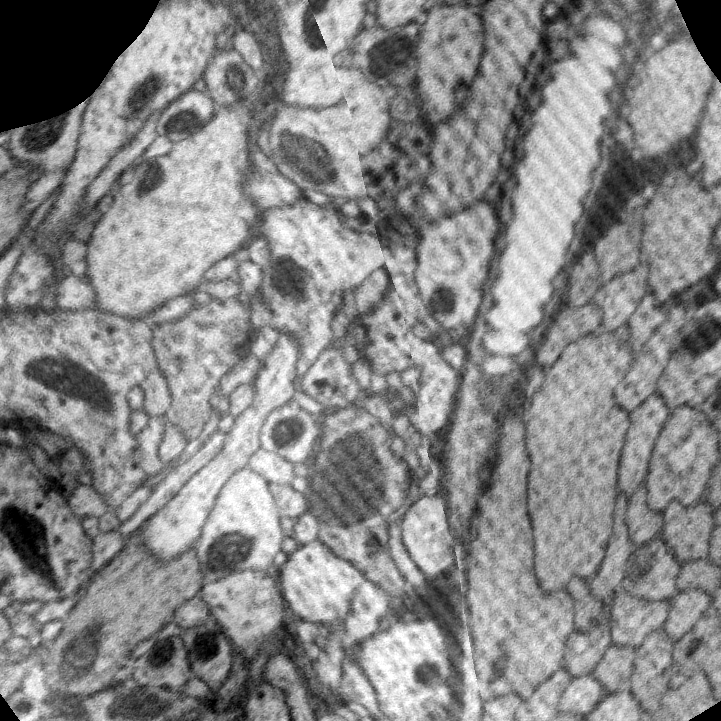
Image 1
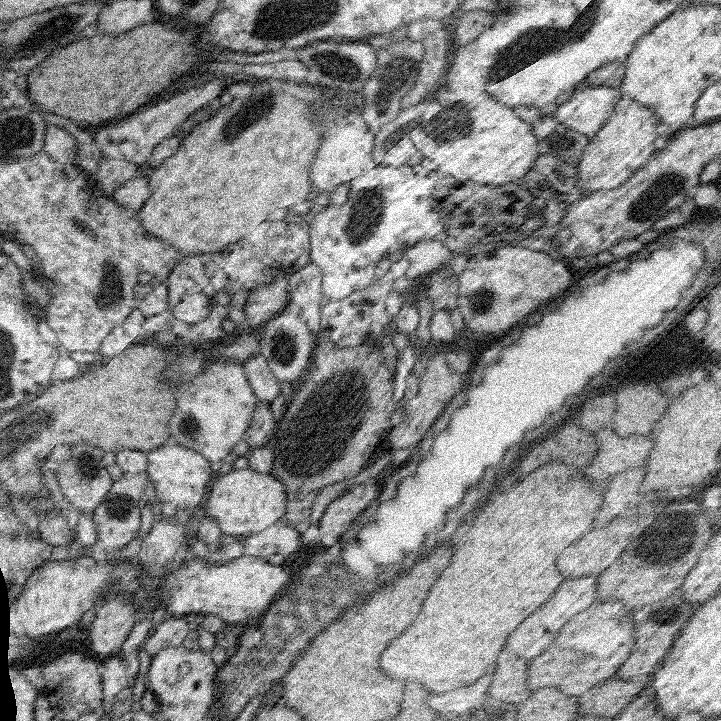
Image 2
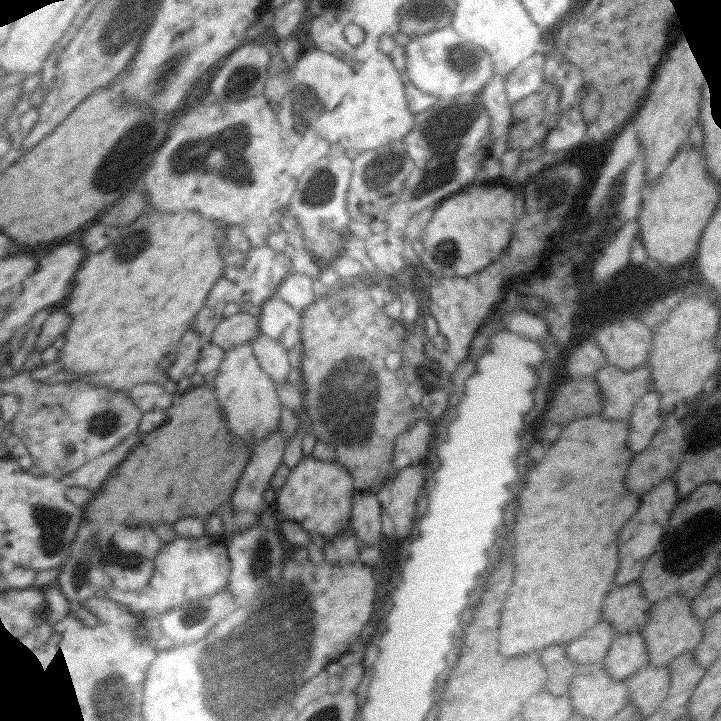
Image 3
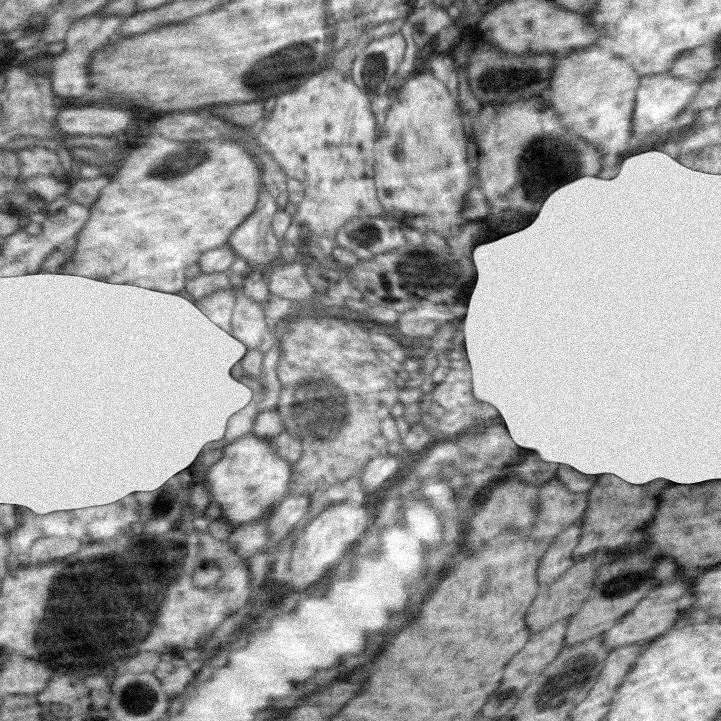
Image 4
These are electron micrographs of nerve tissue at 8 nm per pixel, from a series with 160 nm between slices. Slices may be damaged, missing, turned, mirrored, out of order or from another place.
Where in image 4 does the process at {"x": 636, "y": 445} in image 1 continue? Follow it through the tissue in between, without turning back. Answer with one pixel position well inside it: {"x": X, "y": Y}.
{"x": 532, "y": 662}

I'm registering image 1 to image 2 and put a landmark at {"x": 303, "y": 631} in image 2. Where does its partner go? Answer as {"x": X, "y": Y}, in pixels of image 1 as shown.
{"x": 466, "y": 678}

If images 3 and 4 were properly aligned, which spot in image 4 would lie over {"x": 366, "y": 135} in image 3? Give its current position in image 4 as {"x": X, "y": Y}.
{"x": 422, "y": 221}

